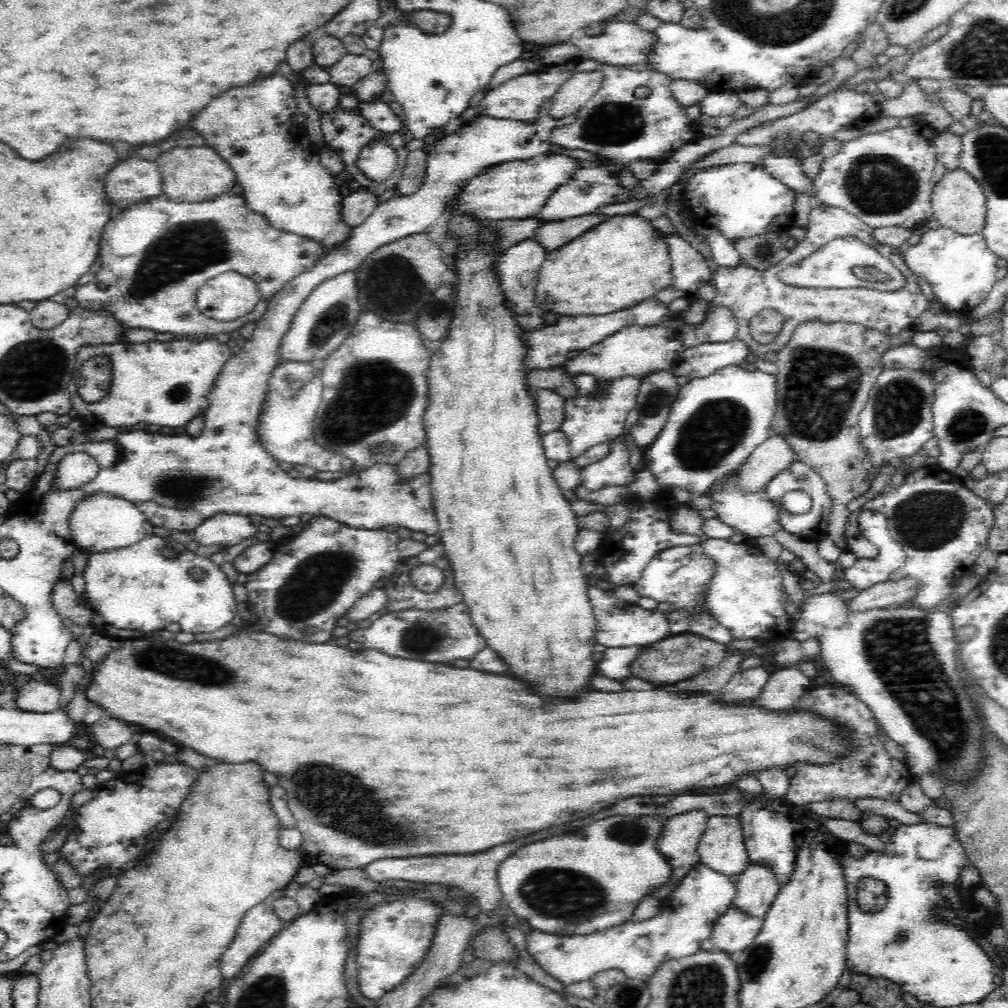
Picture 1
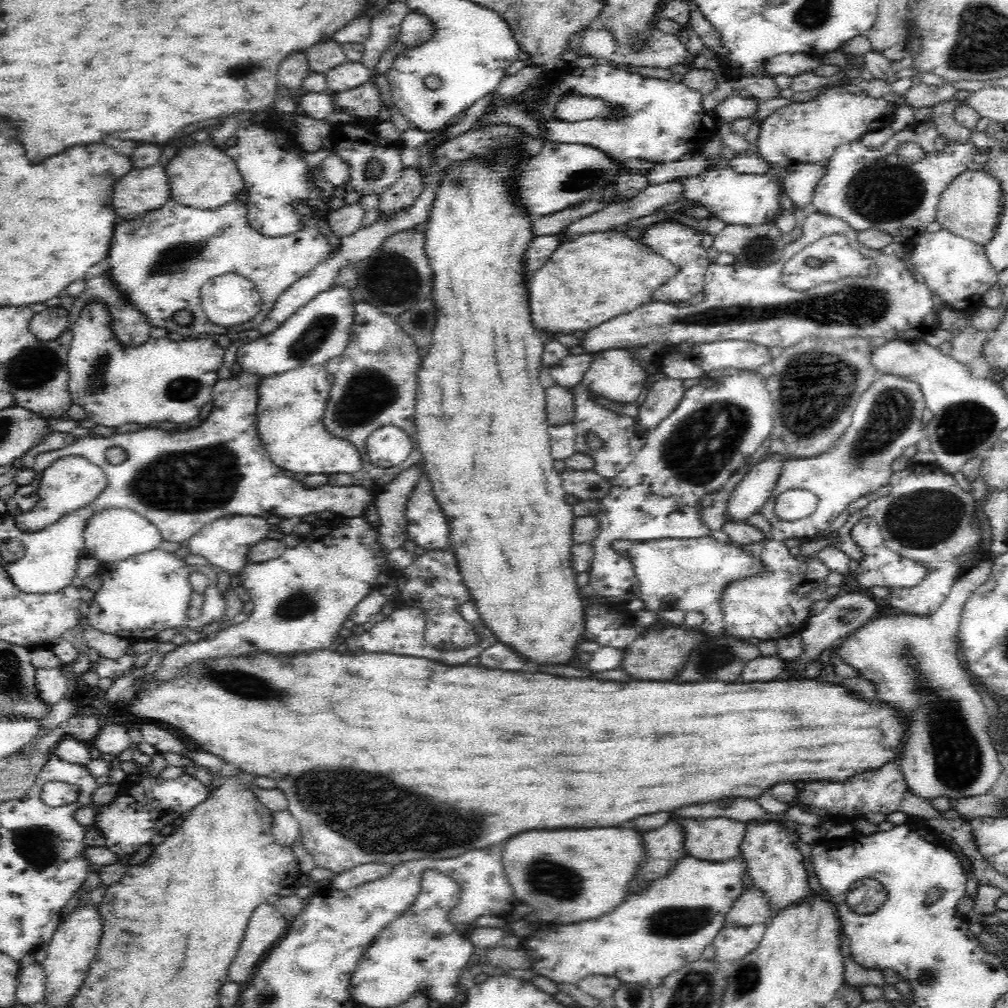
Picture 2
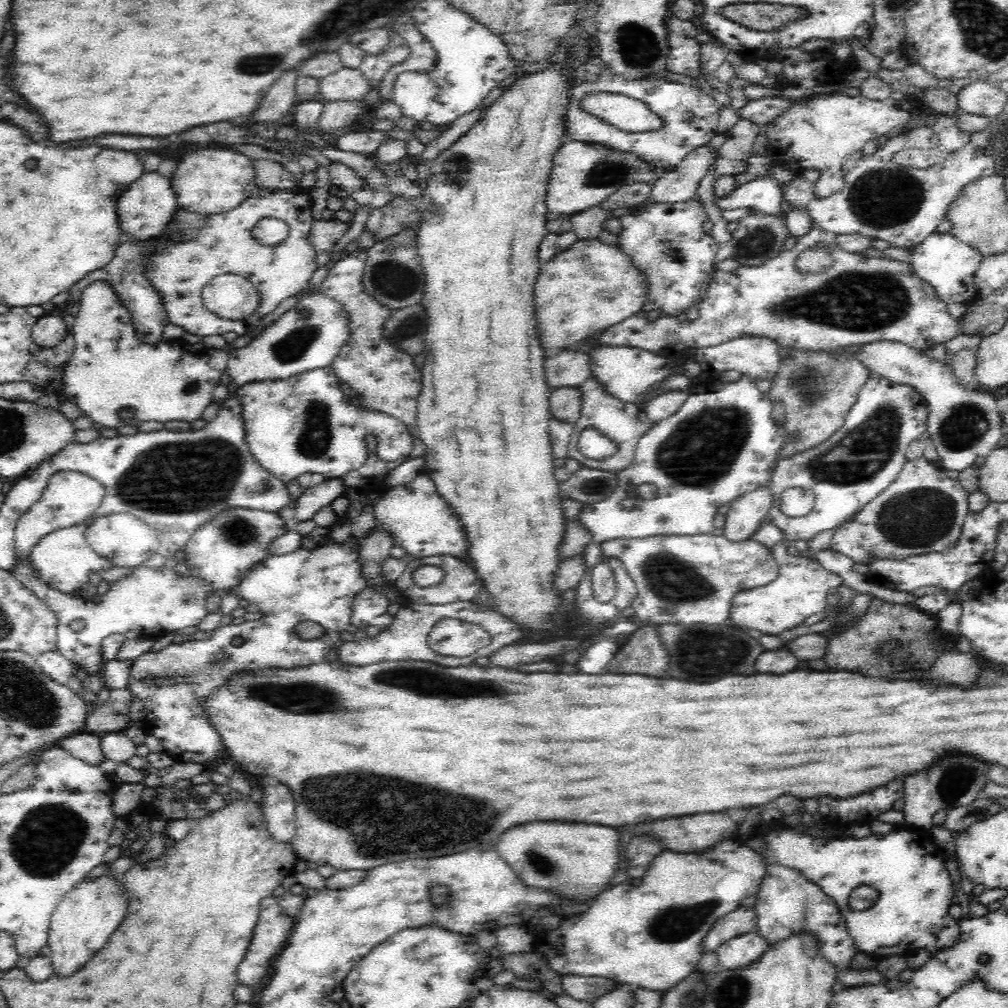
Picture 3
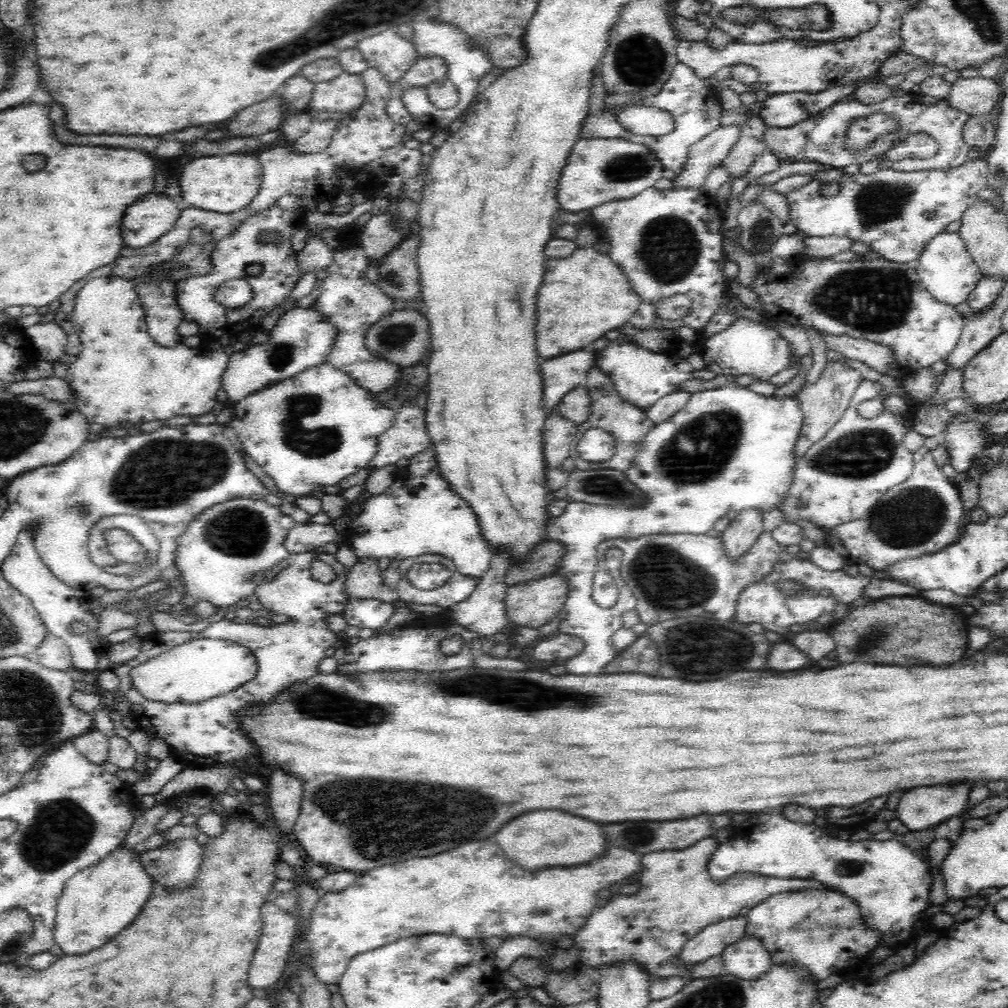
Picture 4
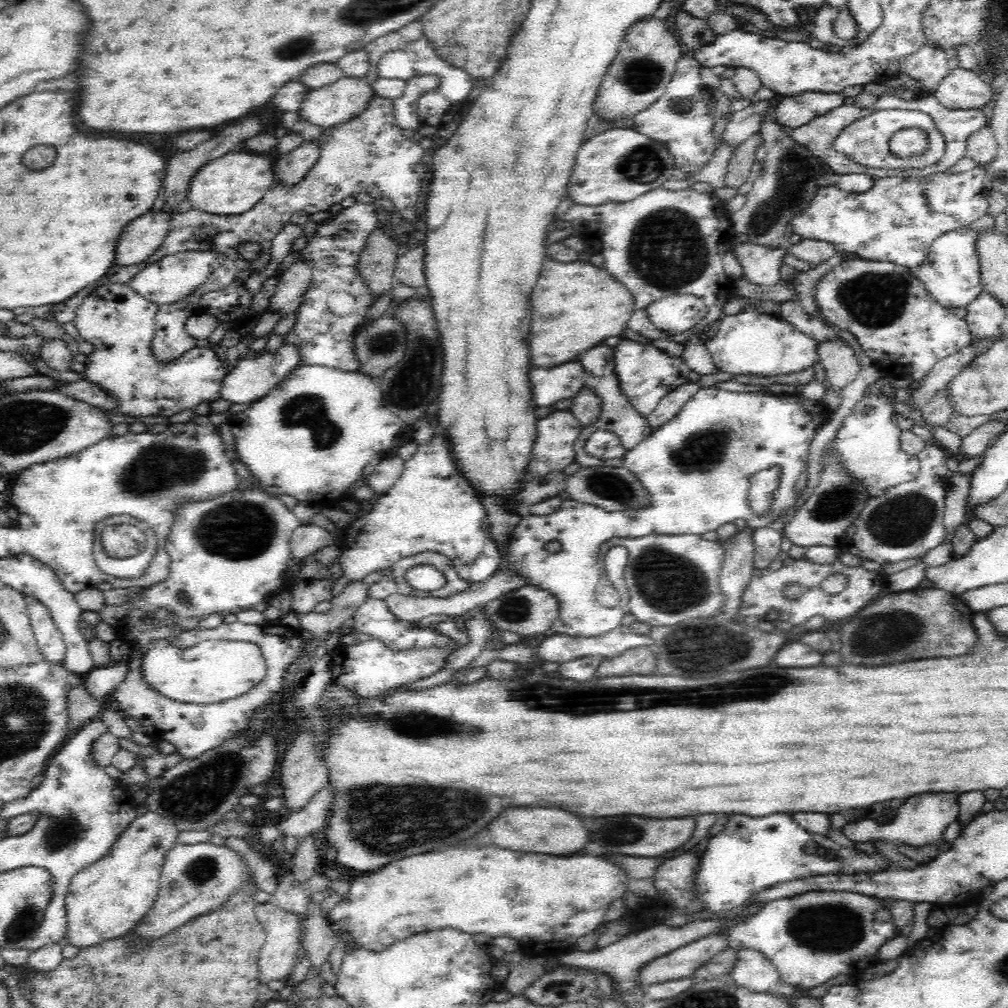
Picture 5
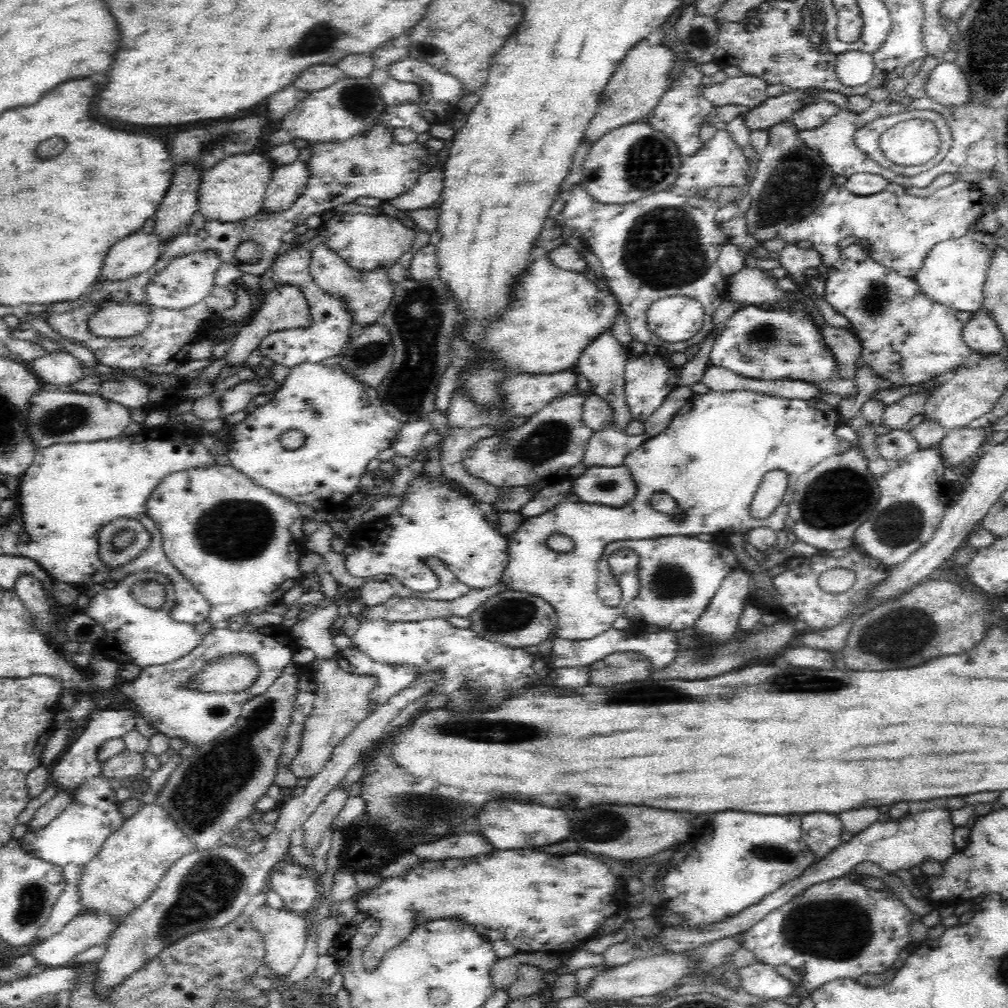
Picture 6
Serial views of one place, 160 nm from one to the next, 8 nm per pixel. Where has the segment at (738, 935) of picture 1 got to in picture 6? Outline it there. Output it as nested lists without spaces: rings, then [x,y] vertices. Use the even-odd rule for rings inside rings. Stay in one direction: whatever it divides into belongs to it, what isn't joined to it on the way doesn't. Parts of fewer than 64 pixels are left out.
[[[754,961],[737,970],[739,984],[746,992],[763,1000],[778,1000],[792,995],[796,987],[778,973],[774,965]]]

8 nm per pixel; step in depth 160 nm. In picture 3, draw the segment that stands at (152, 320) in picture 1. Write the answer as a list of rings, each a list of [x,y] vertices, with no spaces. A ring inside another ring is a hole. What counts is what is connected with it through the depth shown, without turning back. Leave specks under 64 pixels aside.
[[[298,189],[288,192],[277,191],[264,197],[250,196],[250,198],[235,206],[232,210],[205,215],[205,223],[183,239],[174,239],[172,233],[170,233],[174,222],[176,222],[176,214],[172,215],[163,231],[152,237],[155,240],[155,245],[143,254],[143,276],[151,284],[151,288],[159,294],[167,320],[176,326],[181,326],[188,334],[204,337],[213,334],[223,335],[226,332],[248,334],[252,330],[260,329],[260,320],[273,310],[276,310],[278,304],[282,304],[286,298],[294,296],[294,294],[300,292],[308,285],[312,274],[318,268],[318,264],[316,264],[318,249],[310,241],[310,232],[312,232],[312,226],[314,226],[314,222],[317,220],[314,218],[314,212],[312,212],[312,206],[314,206],[312,202],[308,191],[300,191]],[[259,218],[284,219],[290,225],[289,235],[282,242],[272,243],[271,245],[258,242],[258,239],[253,235],[253,228]],[[228,273],[239,274],[247,278],[260,293],[260,302],[262,303],[258,307],[258,310],[247,319],[224,320],[212,314],[204,306],[202,298],[202,289],[204,286],[212,278]]]

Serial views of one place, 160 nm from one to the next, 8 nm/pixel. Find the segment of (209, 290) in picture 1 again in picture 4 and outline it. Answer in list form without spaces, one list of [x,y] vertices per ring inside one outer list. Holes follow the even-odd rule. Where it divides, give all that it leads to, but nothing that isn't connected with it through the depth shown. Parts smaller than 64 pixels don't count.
[[[229,278],[221,282],[211,297],[223,308],[245,308],[252,302],[254,291],[250,283],[243,278]]]

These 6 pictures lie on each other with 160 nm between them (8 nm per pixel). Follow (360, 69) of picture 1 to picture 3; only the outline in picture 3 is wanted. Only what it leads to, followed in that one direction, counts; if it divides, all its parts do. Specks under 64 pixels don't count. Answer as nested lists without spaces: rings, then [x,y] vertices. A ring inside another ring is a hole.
[[[344,67],[320,79],[319,101],[362,99],[370,91],[370,83],[359,68]]]

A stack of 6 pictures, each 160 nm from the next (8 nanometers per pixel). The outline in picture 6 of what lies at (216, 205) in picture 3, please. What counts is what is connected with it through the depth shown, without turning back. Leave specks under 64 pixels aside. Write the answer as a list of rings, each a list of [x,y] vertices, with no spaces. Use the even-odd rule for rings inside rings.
[[[266,152],[233,154],[205,170],[198,189],[197,211],[205,219],[240,222],[262,209],[274,164]]]

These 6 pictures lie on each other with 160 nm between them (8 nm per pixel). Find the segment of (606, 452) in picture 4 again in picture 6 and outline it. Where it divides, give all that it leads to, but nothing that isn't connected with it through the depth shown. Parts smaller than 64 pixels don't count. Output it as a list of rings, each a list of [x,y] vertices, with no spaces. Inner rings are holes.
[[[753,390],[712,391],[696,394],[674,416],[670,425],[661,434],[649,437],[636,450],[628,451],[623,456],[623,466],[630,470],[630,475],[638,485],[634,500],[626,506],[614,509],[587,502],[559,502],[554,508],[538,516],[528,517],[518,530],[508,538],[507,565],[501,581],[510,590],[517,590],[545,598],[558,615],[553,638],[589,639],[606,632],[613,627],[615,620],[626,612],[626,606],[638,594],[637,570],[628,570],[626,584],[620,586],[621,601],[618,606],[602,604],[597,596],[599,562],[604,548],[611,541],[644,540],[658,536],[697,536],[711,534],[715,538],[738,532],[746,534],[754,528],[766,527],[779,531],[784,529],[784,521],[789,516],[789,508],[795,495],[800,478],[816,467],[827,456],[841,453],[854,446],[838,441],[834,432],[840,427],[841,415],[836,407],[828,405],[819,398],[808,400],[782,398],[780,395],[762,394]],[[772,470],[782,470],[788,474],[789,484],[781,505],[770,514],[770,518],[760,520],[751,515],[749,506],[762,478]],[[658,492],[672,496],[681,510],[681,517],[666,511],[658,511],[652,506],[651,498]],[[552,534],[564,534],[574,542],[571,552],[558,553],[550,549],[547,541]]]

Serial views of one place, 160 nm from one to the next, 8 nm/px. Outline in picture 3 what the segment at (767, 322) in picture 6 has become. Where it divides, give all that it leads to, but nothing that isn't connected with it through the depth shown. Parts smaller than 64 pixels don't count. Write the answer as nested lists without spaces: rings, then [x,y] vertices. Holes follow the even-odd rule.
[[[742,336],[742,338],[734,338],[734,340],[723,342],[718,346],[697,348],[690,358],[707,371],[724,372],[724,370],[736,370],[736,372],[742,372],[742,374],[754,378],[754,380],[771,380],[779,369],[779,362],[782,358],[778,354],[779,350],[779,346],[769,338]]]

